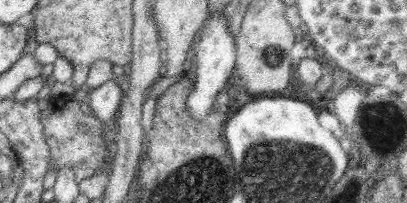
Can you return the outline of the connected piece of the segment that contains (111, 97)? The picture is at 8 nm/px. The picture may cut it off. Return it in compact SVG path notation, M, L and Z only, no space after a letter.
M116 78L104 82L97 88L88 89L86 100L92 114L104 124L107 124L109 120L113 120L115 124L114 116L115 112L120 109L123 91L120 80Z

